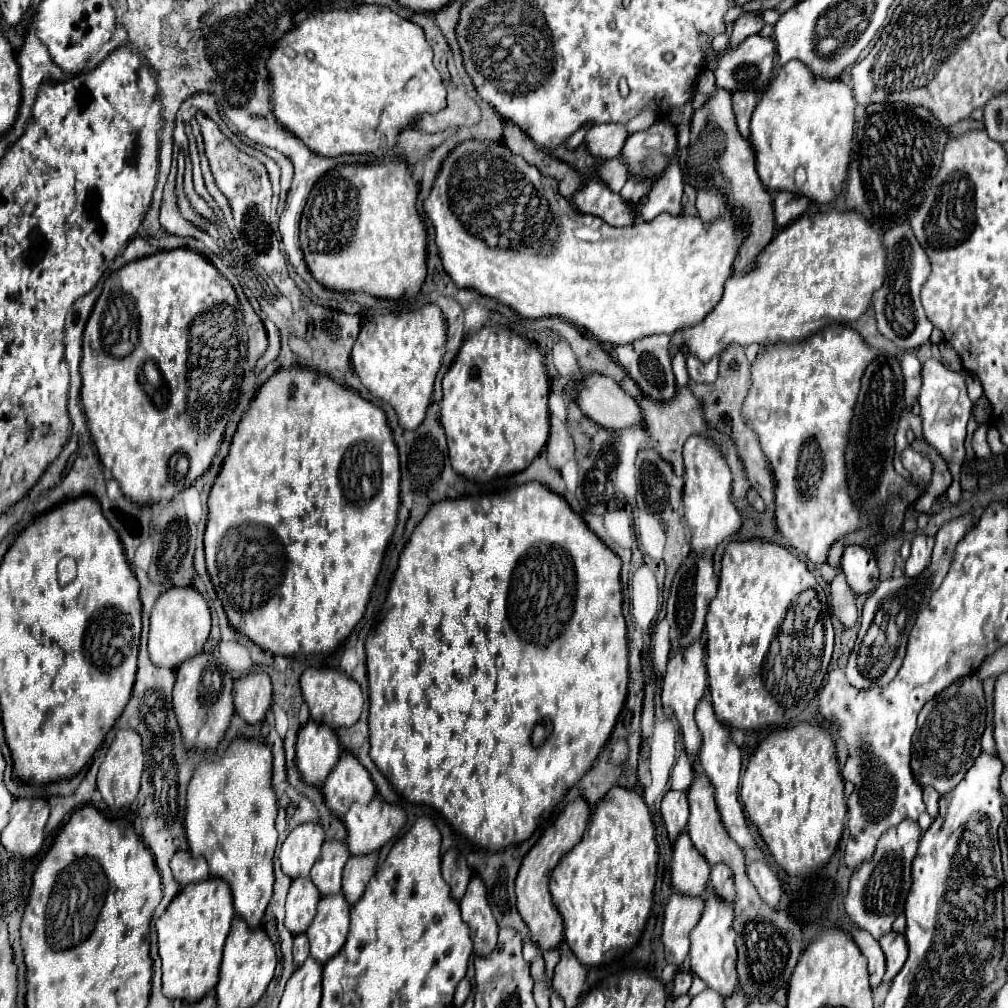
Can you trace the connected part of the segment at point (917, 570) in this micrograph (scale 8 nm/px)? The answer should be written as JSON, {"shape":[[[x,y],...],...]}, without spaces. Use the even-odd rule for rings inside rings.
{"shape":[[[917,536],[911,546],[911,556],[905,562],[905,574],[907,576],[919,576],[929,564],[931,564],[931,552],[933,552],[935,540],[931,536]]]}

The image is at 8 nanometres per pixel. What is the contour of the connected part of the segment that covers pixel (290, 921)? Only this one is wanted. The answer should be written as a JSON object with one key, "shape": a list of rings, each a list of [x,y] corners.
{"shape":[[[309,878],[293,880],[287,894],[287,904],[285,904],[285,926],[293,936],[307,932],[315,916],[319,898],[321,898],[319,890]]]}

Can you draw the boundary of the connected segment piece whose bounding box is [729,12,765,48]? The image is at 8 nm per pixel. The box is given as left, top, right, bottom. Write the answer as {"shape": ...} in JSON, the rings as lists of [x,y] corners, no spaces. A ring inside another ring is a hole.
{"shape":[[[749,12],[749,14],[741,14],[735,22],[733,22],[733,34],[729,38],[729,46],[731,48],[737,48],[745,38],[753,36],[753,34],[759,34],[761,28],[763,28],[763,18],[755,12]]]}

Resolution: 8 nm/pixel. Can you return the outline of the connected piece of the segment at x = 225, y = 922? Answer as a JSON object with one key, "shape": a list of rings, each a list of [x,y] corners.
{"shape":[[[219,878],[185,886],[167,906],[167,912],[155,926],[159,936],[159,956],[163,960],[163,994],[169,1000],[179,998],[185,1002],[197,1002],[215,988],[223,944],[233,918],[235,908],[231,904],[231,892]]]}

